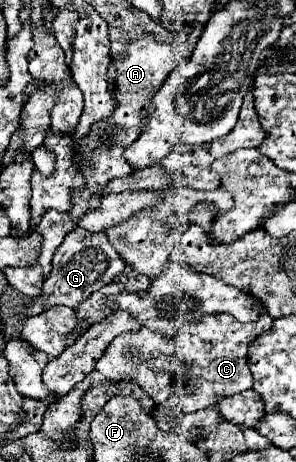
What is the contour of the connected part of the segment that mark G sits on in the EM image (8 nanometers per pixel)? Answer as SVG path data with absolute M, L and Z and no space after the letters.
M77 227L71 233L67 233L63 243L55 251L53 269L49 273L49 279L43 285L43 293L37 298L31 299L29 303L19 305L17 315L23 315L23 317L39 315L55 305L67 305L71 309L77 309L85 299L91 297L91 293L113 283L115 277L119 273L123 273L123 269L125 269L125 261L121 261L121 257L115 253L115 249L111 247L111 243L103 231L89 233L81 227Z

